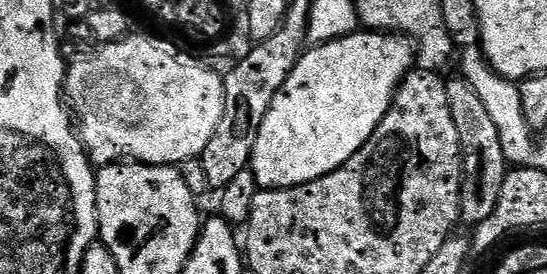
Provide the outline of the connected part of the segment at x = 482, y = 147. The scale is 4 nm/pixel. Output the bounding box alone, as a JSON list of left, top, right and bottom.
[446,76,510,226]

